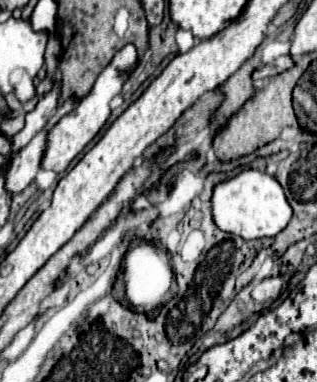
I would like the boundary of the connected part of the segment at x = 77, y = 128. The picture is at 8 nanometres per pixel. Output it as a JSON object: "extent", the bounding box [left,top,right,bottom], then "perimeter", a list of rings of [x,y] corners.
{"extent":[43,44,137,172],"perimeter":[[[127,44],[113,56],[113,60],[107,64],[107,68],[97,76],[91,92],[85,98],[81,98],[81,102],[77,104],[77,110],[73,110],[65,118],[61,118],[61,122],[57,122],[57,126],[49,132],[49,142],[47,142],[47,150],[45,150],[45,158],[43,158],[43,168],[55,170],[55,172],[65,172],[65,168],[71,164],[71,160],[105,126],[107,118],[111,116],[109,102],[111,102],[113,96],[119,96],[123,92],[123,84],[129,80],[135,66],[137,66],[137,50],[135,50],[133,44]]]}

